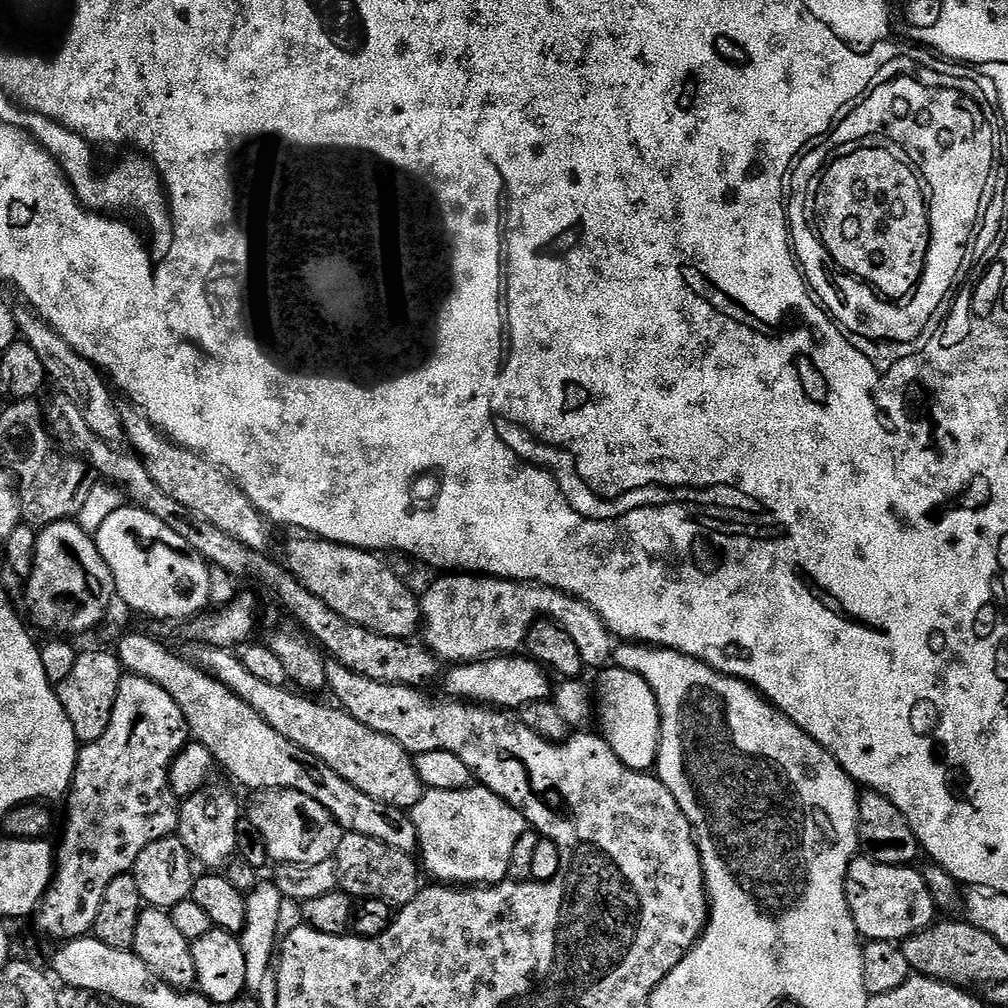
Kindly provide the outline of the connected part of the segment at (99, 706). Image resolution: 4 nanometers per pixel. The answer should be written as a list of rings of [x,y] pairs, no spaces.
[[[81,651],[74,662],[74,670],[70,670],[66,682],[59,684],[62,710],[66,710],[66,718],[70,718],[70,726],[74,726],[74,734],[81,745],[98,742],[98,738],[106,734],[110,714],[114,714],[114,698],[118,698],[121,675],[120,658],[115,651]]]

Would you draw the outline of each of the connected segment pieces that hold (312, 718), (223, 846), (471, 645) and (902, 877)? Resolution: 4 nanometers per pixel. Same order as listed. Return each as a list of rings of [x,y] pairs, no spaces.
[[[199,642],[188,647],[190,648],[184,652],[185,657],[190,659],[201,671],[207,672],[208,675],[222,682],[231,692],[242,698],[247,705],[250,705],[268,725],[274,727],[274,730],[277,730],[288,741],[294,742],[300,749],[314,754],[324,765],[330,766],[336,774],[344,778],[346,782],[350,782],[355,789],[370,795],[370,798],[374,798],[375,801],[405,810],[412,809],[424,797],[426,789],[417,774],[413,755],[400,746],[398,742],[394,742],[392,738],[388,738],[384,734],[378,734],[377,731],[370,730],[368,726],[363,726],[362,723],[338,706],[330,705],[330,707],[312,702],[311,697],[289,692],[285,687],[271,686],[266,682],[259,681],[254,674],[246,670],[243,659],[229,649]]]
[[[209,782],[180,804],[178,835],[197,865],[204,870],[224,870],[237,855],[238,826],[242,819],[242,804],[228,788]]]
[[[444,574],[422,592],[420,614],[423,643],[441,661],[470,664],[501,654],[516,654],[525,647],[528,631],[538,618],[551,620],[574,638],[589,669],[603,669],[614,656],[614,637],[602,618],[588,604],[543,584],[499,580],[496,576]]]
[[[857,858],[850,862],[844,889],[854,926],[865,941],[906,941],[931,928],[938,916],[923,871],[912,866],[886,866],[871,858]]]

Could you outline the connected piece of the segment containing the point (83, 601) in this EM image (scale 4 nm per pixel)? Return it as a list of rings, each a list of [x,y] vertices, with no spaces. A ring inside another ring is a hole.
[[[59,520],[54,522],[50,526],[39,529],[36,538],[36,553],[34,554],[34,566],[32,567],[32,572],[26,578],[26,583],[28,584],[24,588],[24,600],[28,603],[28,612],[32,615],[32,620],[41,628],[44,632],[52,632],[48,634],[55,634],[60,638],[76,638],[72,636],[80,636],[83,632],[88,632],[91,628],[96,628],[104,620],[104,615],[108,612],[108,607],[111,606],[112,600],[114,604],[114,593],[116,591],[116,583],[112,580],[112,571],[110,566],[106,566],[106,562],[102,558],[102,554],[98,550],[96,541],[94,539],[93,533],[82,530],[82,526],[75,520]]]

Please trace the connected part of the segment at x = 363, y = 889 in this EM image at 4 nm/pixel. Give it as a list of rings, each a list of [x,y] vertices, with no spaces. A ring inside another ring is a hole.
[[[344,832],[334,859],[336,871],[340,873],[339,887],[357,901],[381,900],[403,906],[418,898],[422,887],[421,865],[409,853],[394,850],[394,846],[386,846],[386,842],[378,842],[366,834]]]

